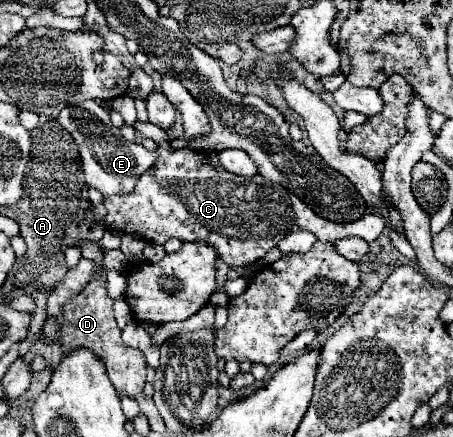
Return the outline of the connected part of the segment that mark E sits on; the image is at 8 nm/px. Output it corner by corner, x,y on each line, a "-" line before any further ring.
94,100
66,106
60,112
58,122
72,134
72,138
80,148
86,184
100,190
104,196
132,192
132,188
136,186
136,180
156,162
156,156
148,152
142,144
132,144
124,140
120,130
112,126
108,110
98,106

